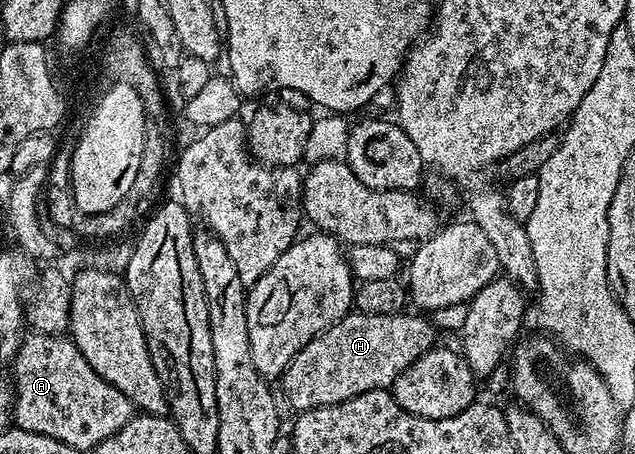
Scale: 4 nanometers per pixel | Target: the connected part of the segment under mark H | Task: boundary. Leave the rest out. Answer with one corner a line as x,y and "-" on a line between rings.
349,312
342,320
333,322
322,331
306,348
299,350
290,360
282,375
284,394
293,406
293,411
313,410
323,406
333,406
339,402
349,402
354,396
371,390
387,390
396,381
397,376
414,360
418,360
427,350
433,349
436,330
419,313
401,312
390,316
370,316
359,312

